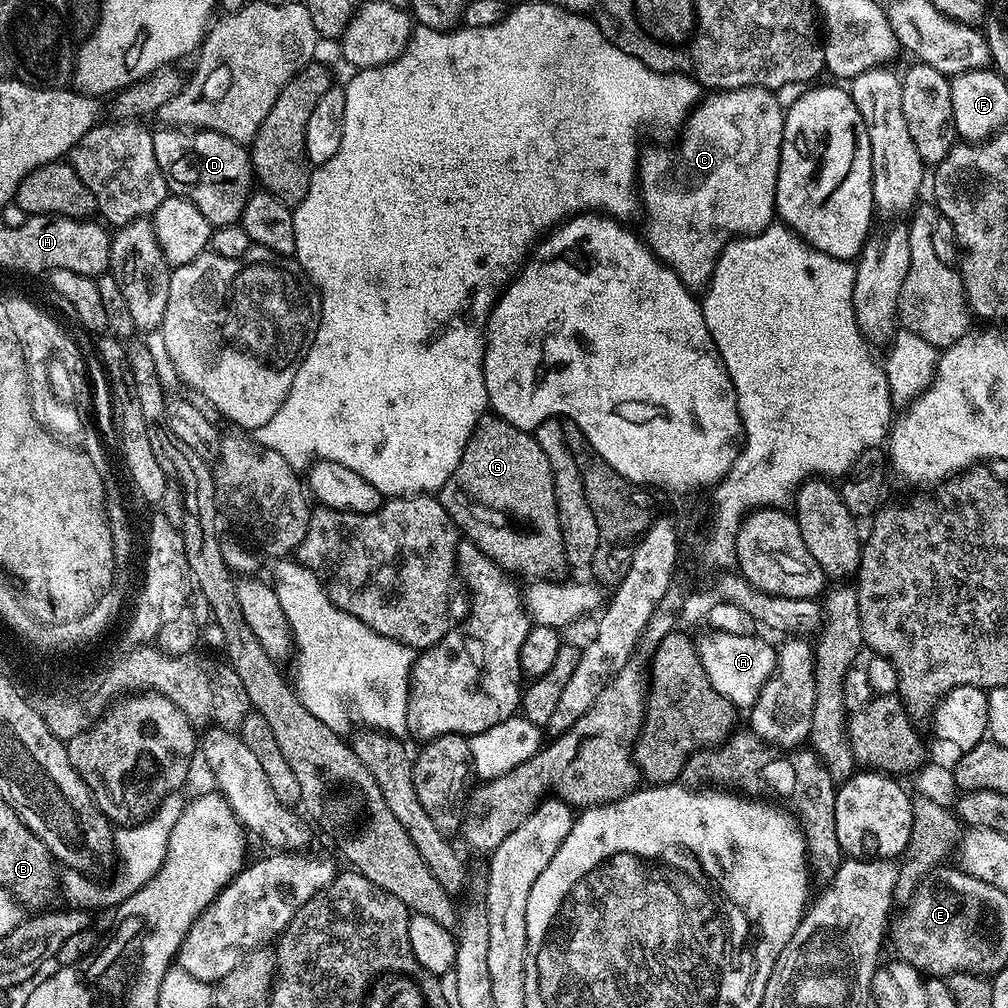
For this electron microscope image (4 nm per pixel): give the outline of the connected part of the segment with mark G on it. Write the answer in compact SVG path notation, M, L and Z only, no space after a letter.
M485 414L470 434L466 450L462 450L458 466L454 466L454 474L450 474L448 481L440 488L438 499L446 514L450 514L456 523L457 529L505 572L517 572L532 580L551 580L559 577L560 571L565 571L564 543L554 498L554 478L550 462L546 462L546 454L542 454L542 446L538 446L532 432L524 432L495 414Z

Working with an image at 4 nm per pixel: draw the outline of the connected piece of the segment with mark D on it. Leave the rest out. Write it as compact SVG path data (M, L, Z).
M161 127L152 132L154 142L154 158L158 158L158 170L162 170L162 178L166 178L169 193L174 196L186 196L216 228L226 227L239 221L248 197L254 191L254 173L252 157L249 149L239 140L231 140L217 132L203 130L181 130Z

